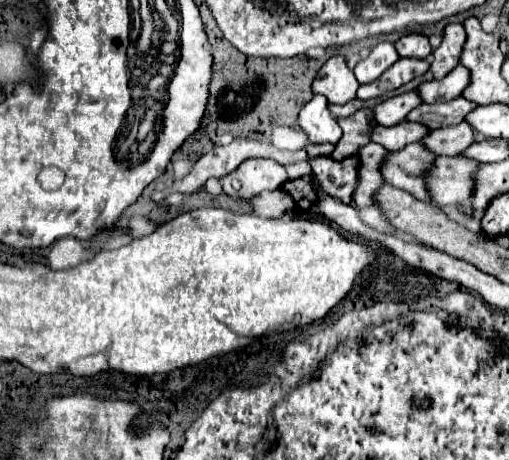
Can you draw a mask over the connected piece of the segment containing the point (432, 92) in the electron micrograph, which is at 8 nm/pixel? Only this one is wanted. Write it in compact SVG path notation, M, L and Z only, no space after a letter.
M457 65L451 71L451 75L439 79L439 81L421 83L415 91L423 103L437 103L437 101L457 99L461 95L463 87L467 87L467 85L469 85L469 73L463 65Z

